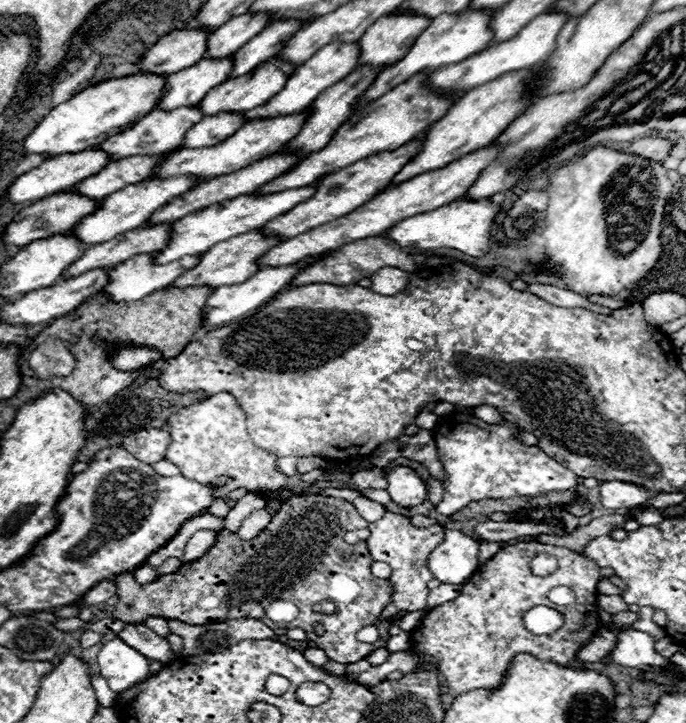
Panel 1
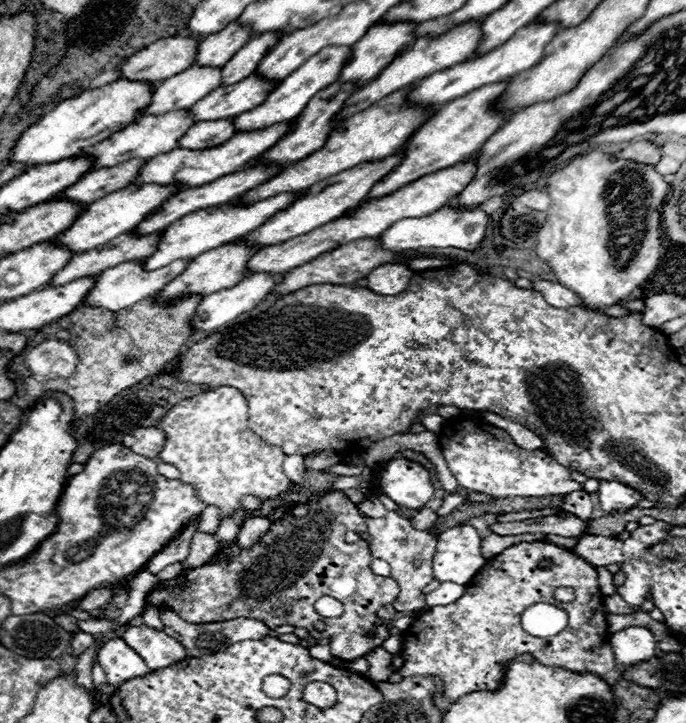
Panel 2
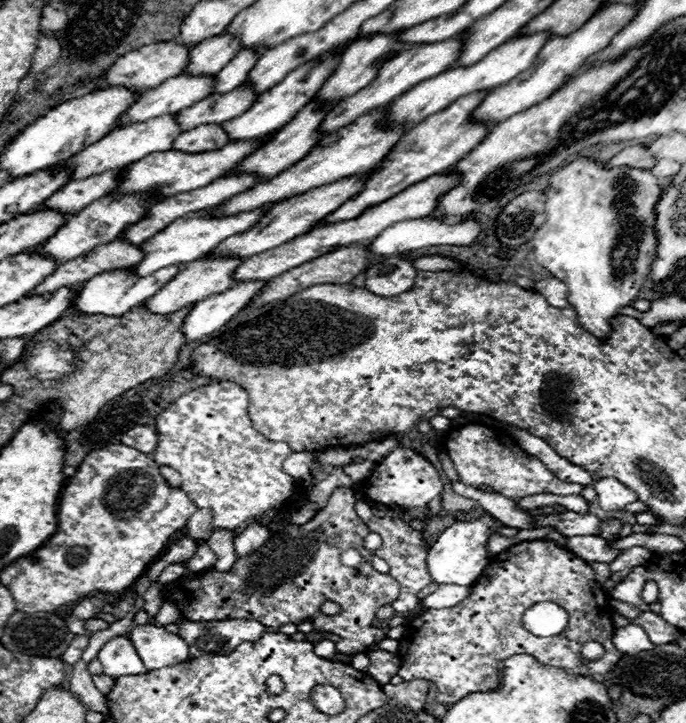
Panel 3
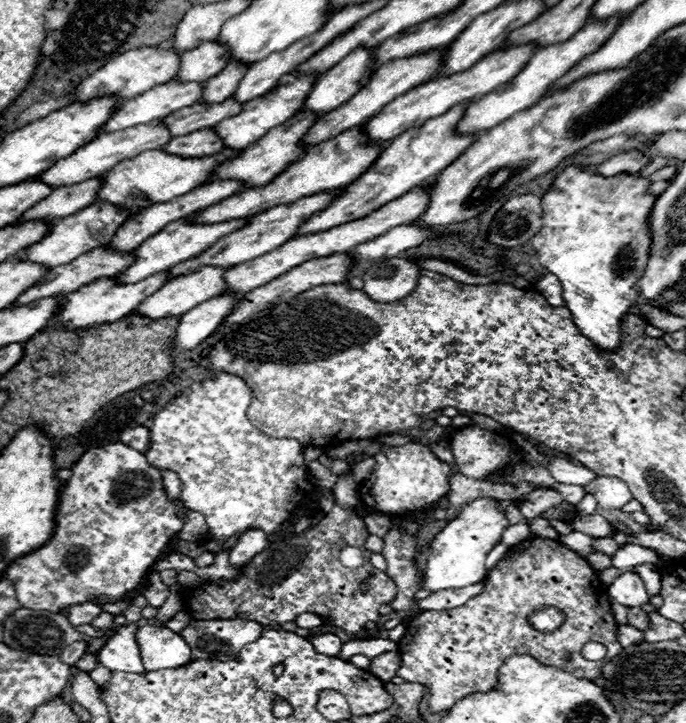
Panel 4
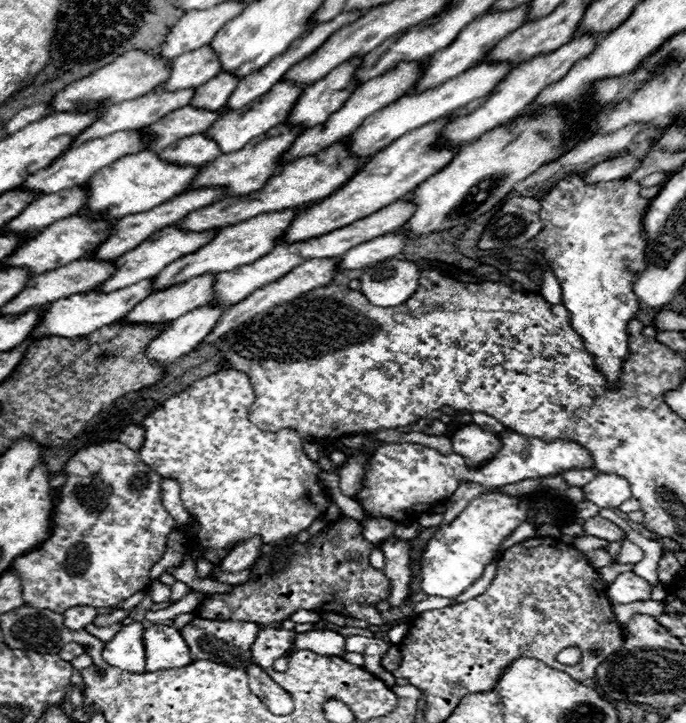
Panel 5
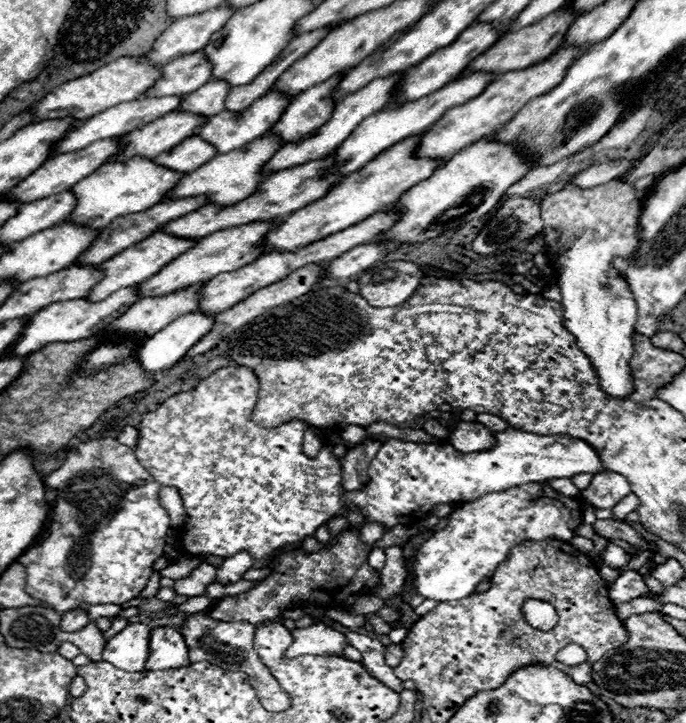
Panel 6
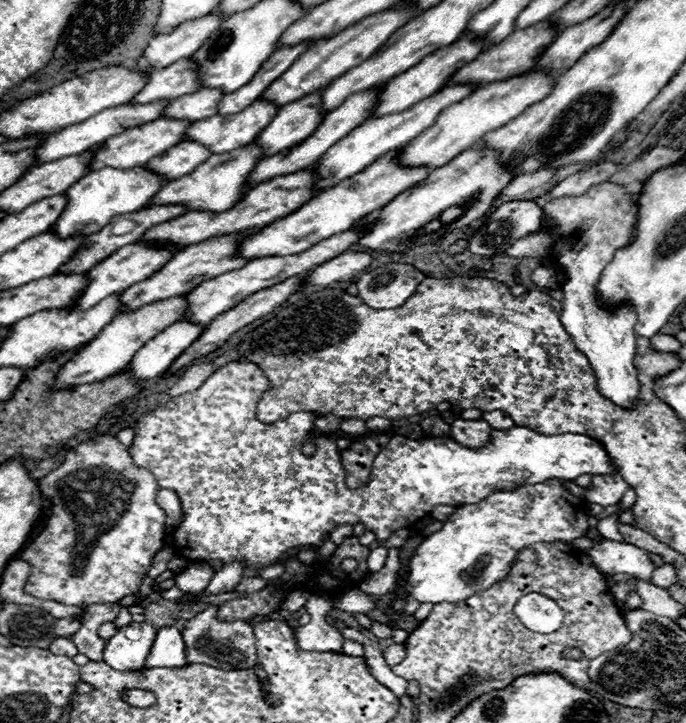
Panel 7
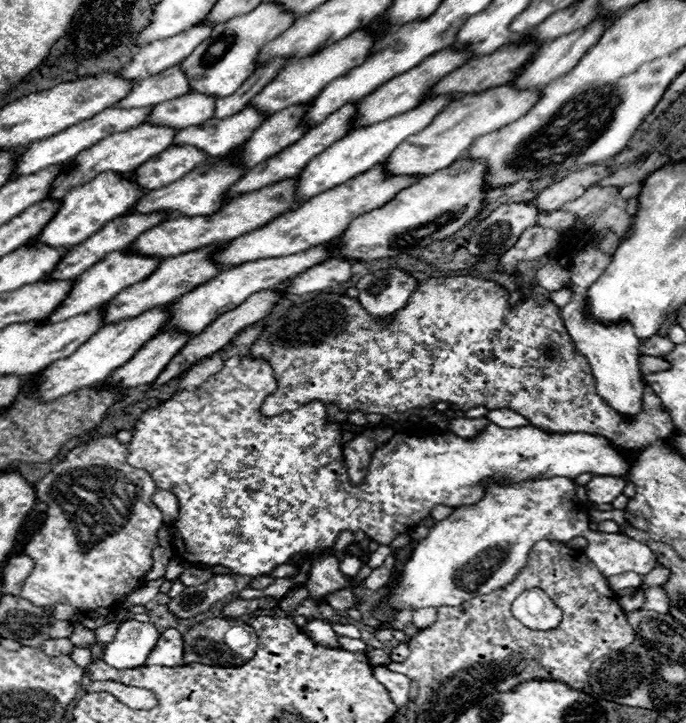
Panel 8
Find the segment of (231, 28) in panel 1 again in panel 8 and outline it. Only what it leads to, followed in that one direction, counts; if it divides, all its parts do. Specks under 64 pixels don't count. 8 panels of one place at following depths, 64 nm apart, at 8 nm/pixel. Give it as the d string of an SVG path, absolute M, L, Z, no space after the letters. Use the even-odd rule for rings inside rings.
M180 66L176 70L164 70L158 74L158 78L146 78L146 82L138 82L138 86L132 86L130 94L122 98L116 106L118 108L146 108L156 106L160 102L184 96L190 92L190 86L186 82L186 76L182 74Z

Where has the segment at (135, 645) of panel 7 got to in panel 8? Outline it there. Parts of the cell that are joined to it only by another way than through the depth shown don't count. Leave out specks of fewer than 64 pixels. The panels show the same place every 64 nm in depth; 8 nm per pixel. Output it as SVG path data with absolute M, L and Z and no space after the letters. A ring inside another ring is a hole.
M124 622L118 626L114 640L104 648L104 662L118 670L144 666L158 638L160 632L150 622Z

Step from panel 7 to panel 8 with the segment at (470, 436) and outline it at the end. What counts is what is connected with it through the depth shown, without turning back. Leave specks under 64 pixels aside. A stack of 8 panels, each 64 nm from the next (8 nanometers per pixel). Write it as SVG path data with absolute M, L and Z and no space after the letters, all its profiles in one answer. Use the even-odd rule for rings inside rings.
M456 418L456 420L450 420L448 422L448 428L462 436L462 438L470 438L474 436L478 430L482 430L490 420L488 418Z

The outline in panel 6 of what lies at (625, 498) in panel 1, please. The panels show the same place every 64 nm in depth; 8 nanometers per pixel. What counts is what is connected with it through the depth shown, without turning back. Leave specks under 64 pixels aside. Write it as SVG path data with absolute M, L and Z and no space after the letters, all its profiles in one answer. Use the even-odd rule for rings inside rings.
M616 472L594 474L590 486L580 492L580 498L596 508L614 508L624 496L630 494L630 484Z

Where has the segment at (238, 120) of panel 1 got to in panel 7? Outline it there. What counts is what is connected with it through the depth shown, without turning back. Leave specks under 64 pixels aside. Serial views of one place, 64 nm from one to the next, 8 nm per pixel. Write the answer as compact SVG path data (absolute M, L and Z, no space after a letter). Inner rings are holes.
M180 142L178 146L174 146L174 150L168 150L166 154L148 162L146 168L172 182L190 174L192 170L196 170L198 164L206 162L208 158L210 158L210 150L202 150L202 146L194 146L194 142Z

